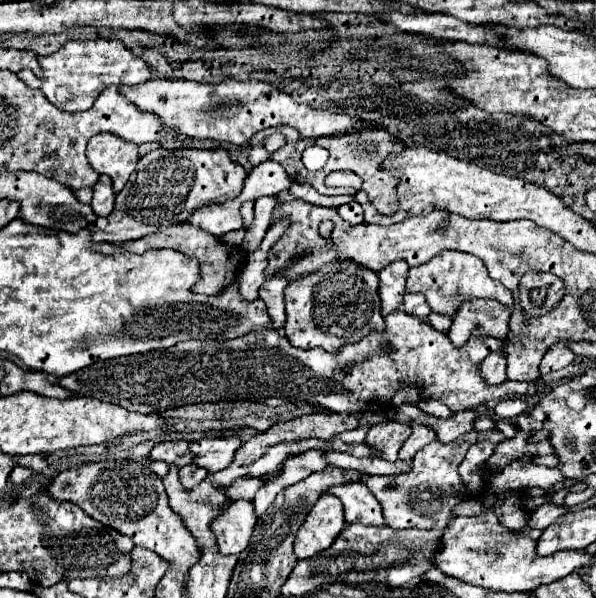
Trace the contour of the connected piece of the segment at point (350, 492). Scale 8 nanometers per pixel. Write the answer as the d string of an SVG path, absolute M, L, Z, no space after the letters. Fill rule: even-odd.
M364 482L344 484L344 486L332 486L332 490L326 490L334 496L338 496L344 504L344 514L348 518L348 524L360 522L364 526L382 526L382 506L376 502L374 494L364 486Z

